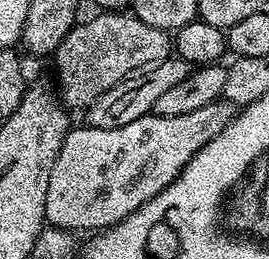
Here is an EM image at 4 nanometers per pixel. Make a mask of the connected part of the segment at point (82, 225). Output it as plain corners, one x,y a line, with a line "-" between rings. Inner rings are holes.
220,98
209,106
201,106
201,110
193,110
189,114
148,114
137,118
137,122
129,122
129,126
117,126
113,130
102,130
91,125
82,126
83,128
72,127
62,142
61,150
54,160
53,172
50,174
45,200
47,224
70,232
97,232
121,222
129,214
137,211
142,204
161,194
161,190
168,188
185,170
188,162
210,140
217,138
217,134
221,134
221,130
225,130
236,115
236,105

